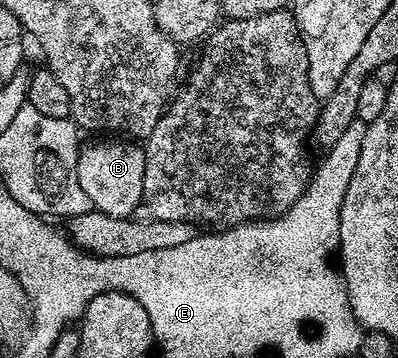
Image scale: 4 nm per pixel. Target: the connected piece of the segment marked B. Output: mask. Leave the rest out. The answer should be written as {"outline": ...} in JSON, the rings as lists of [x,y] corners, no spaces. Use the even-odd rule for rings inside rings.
{"outline":[[[119,140],[123,142],[93,142],[90,146],[82,145],[77,155],[77,179],[79,188],[87,196],[92,209],[103,212],[115,218],[129,218],[143,202],[143,172],[145,171],[145,151],[136,141]]]}

